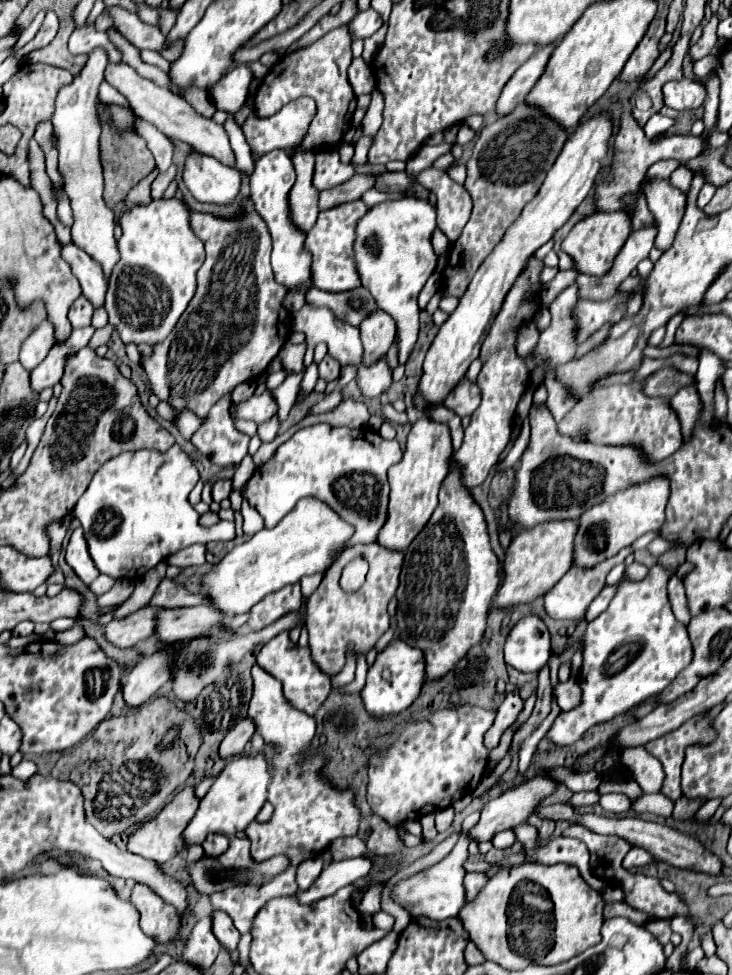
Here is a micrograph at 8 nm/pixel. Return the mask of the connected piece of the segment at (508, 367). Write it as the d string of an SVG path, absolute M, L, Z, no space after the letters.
M532 258L528 268L520 274L520 278L516 280L516 284L512 286L512 290L508 292L502 310L498 312L484 344L482 344L482 352L480 358L484 362L482 372L478 376L478 386L482 390L482 402L478 406L478 410L472 414L472 422L468 428L464 428L464 442L460 446L460 450L452 456L454 464L460 466L460 480L462 484L472 490L474 486L480 486L486 476L490 474L490 468L498 464L500 460L500 452L504 452L504 448L510 442L510 432L512 432L512 416L516 410L516 404L520 400L520 396L524 394L526 386L528 386L528 370L524 360L520 360L520 356L514 350L514 342L516 342L516 334L518 334L518 326L526 320L532 318L538 310L538 298L530 298L528 302L522 302L528 286L532 282L538 282L538 274L542 270L542 262Z

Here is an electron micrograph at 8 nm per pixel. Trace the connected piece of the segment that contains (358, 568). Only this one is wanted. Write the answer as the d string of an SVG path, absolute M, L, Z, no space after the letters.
M354 558L343 570L340 585L345 592L353 592L365 582L368 563L362 558Z

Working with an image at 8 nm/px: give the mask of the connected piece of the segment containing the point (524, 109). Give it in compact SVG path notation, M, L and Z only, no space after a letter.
M518 104L510 114L500 116L480 130L474 152L466 162L468 178L464 188L472 196L474 210L462 236L452 244L448 266L444 270L444 296L460 298L468 288L482 260L502 240L506 228L520 216L522 208L534 198L548 170L554 166L568 132L540 108Z

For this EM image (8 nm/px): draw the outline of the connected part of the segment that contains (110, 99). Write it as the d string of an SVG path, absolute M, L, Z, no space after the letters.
M106 80L100 84L100 96L98 96L104 104L112 104L112 106L120 106L120 108L130 108L130 104L128 104L128 100L122 96L122 94L118 94Z

